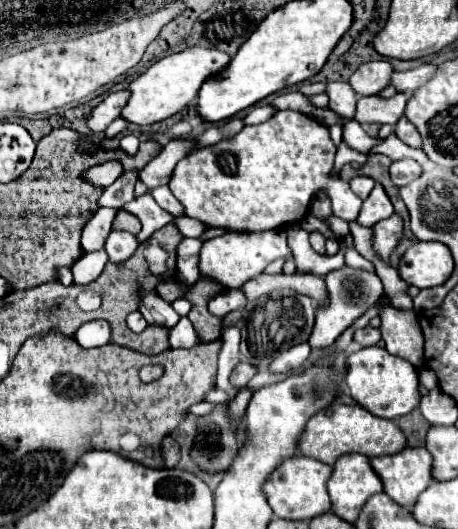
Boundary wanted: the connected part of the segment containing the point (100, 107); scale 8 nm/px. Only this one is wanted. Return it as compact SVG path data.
M121 90L121 92L113 92L109 94L103 102L99 102L93 112L87 116L87 126L93 132L103 132L119 114L121 108L127 104L129 100L129 92Z

